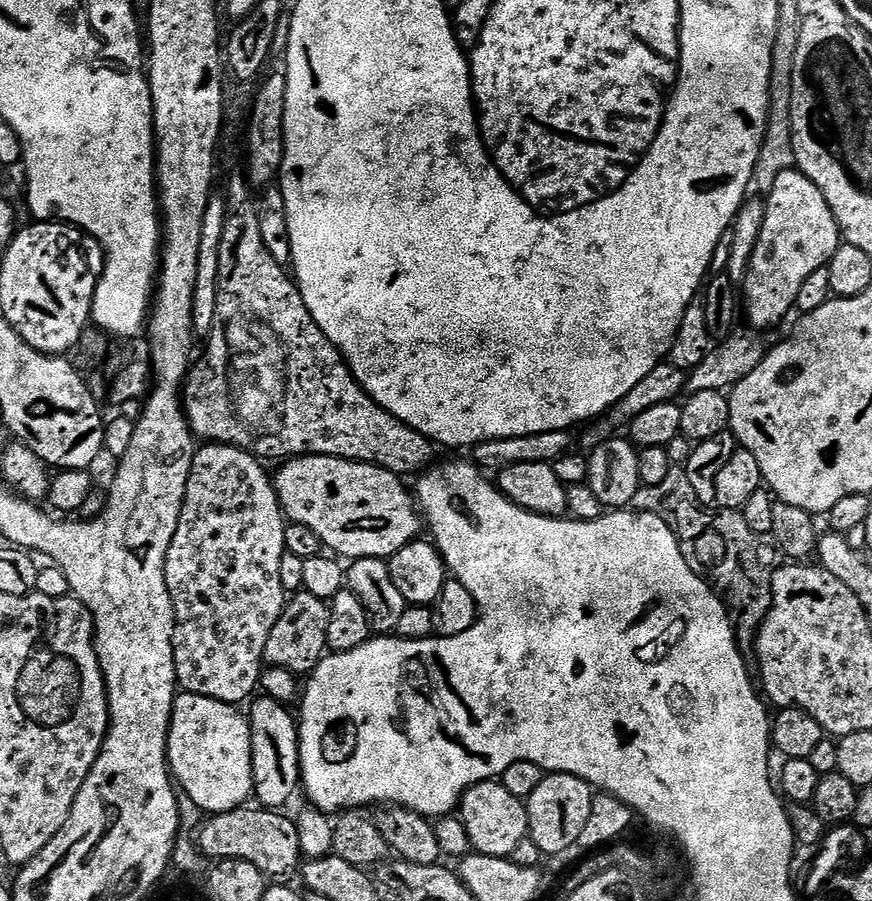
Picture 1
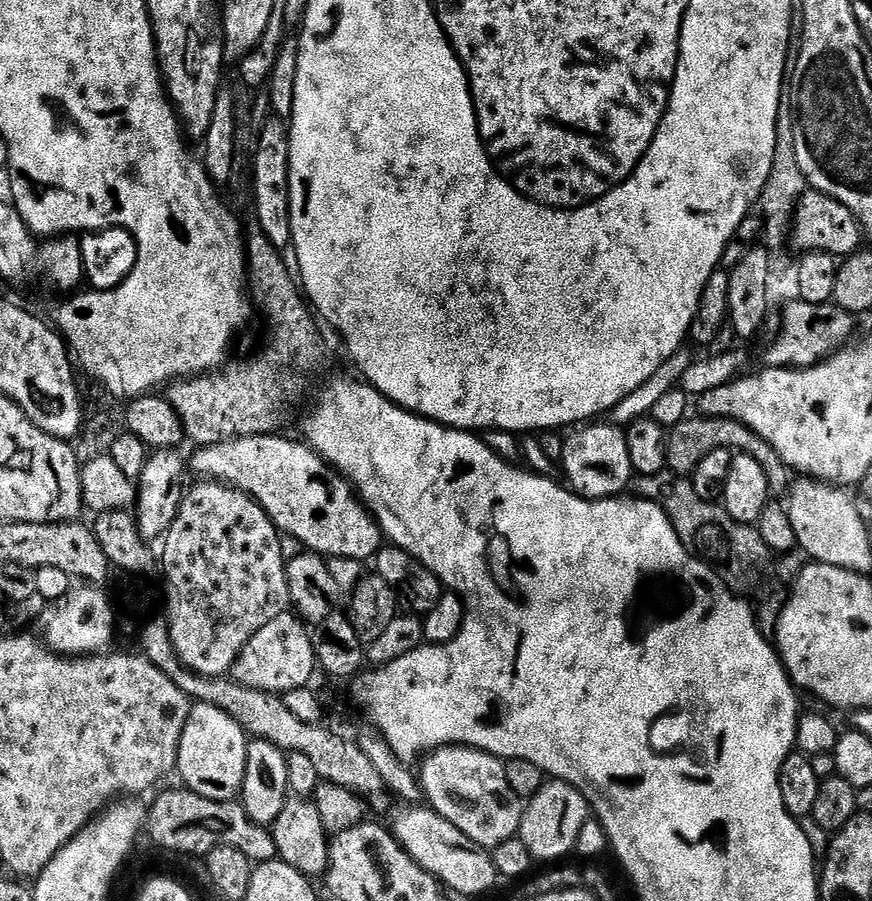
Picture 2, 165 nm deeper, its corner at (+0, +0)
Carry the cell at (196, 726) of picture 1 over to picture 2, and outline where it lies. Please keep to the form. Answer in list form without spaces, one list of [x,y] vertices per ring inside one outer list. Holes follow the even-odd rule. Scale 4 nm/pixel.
[[[193,703],[188,713],[188,721],[184,727],[184,733],[180,739],[180,753],[176,759],[178,776],[182,779],[183,787],[194,794],[202,794],[202,798],[211,800],[232,800],[241,795],[244,787],[244,775],[246,774],[246,750],[248,749],[249,737],[242,726],[224,713],[218,706]]]

